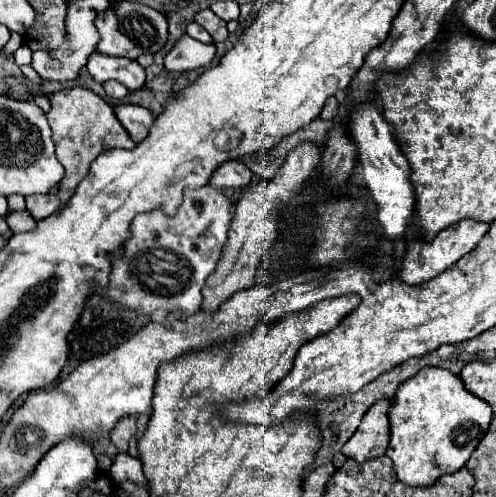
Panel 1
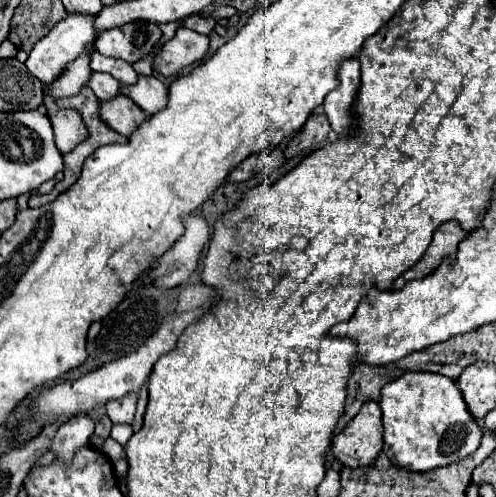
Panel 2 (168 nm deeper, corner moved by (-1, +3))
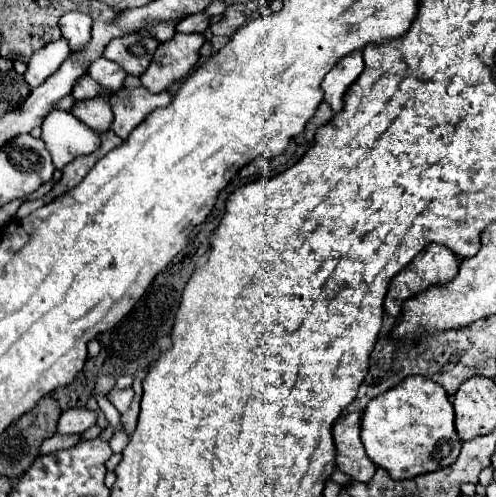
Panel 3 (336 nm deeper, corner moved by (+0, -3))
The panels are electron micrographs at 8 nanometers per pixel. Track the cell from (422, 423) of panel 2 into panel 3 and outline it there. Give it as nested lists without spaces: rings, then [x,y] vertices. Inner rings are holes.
[[[409,376],[393,390],[387,390],[383,396],[377,396],[369,402],[361,418],[361,442],[365,446],[367,456],[373,460],[373,464],[385,468],[393,480],[407,480],[419,474],[427,474],[451,466],[457,462],[463,446],[455,430],[455,412],[449,402],[449,394],[437,382],[425,376]]]

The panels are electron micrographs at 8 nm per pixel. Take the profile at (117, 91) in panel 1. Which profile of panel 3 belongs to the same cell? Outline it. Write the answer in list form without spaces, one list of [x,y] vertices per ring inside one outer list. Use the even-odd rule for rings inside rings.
[[[85,74],[85,78],[77,80],[77,86],[73,86],[73,96],[77,100],[89,100],[89,98],[97,98],[101,96],[103,88],[99,82],[95,82],[89,74]]]

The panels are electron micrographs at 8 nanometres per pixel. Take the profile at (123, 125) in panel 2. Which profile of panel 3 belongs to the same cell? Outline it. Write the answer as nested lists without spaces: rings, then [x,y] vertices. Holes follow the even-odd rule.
[[[103,96],[91,98],[89,102],[77,102],[77,106],[73,106],[71,112],[89,128],[97,130],[97,134],[103,134],[113,126],[113,110],[107,98]]]

